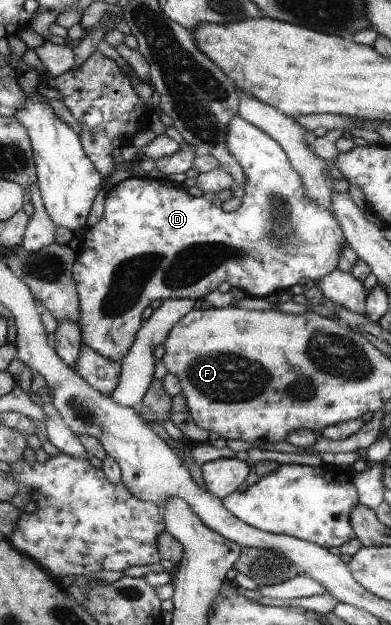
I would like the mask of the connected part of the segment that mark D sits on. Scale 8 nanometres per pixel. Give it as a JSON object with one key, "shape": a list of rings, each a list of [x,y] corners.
{"shape":[[[239,115],[232,116],[230,118],[230,122],[228,122],[228,126],[226,126],[226,147],[228,147],[228,151],[236,157],[237,163],[243,168],[244,174],[246,175],[246,183],[244,183],[245,194],[242,197],[242,205],[236,210],[232,212],[226,212],[222,209],[213,208],[210,201],[204,196],[193,196],[186,190],[186,187],[183,185],[178,185],[176,182],[167,179],[165,176],[151,175],[147,177],[129,177],[126,180],[118,182],[113,186],[113,189],[107,192],[105,204],[104,204],[104,214],[99,222],[97,222],[94,226],[89,226],[86,231],[86,237],[82,237],[80,243],[82,246],[78,248],[76,259],[73,265],[73,278],[77,285],[77,293],[79,297],[80,303],[80,325],[79,328],[82,331],[82,340],[83,343],[88,345],[88,347],[92,347],[92,349],[96,349],[100,355],[104,355],[104,357],[108,357],[108,359],[112,359],[112,362],[121,362],[121,359],[124,359],[124,356],[128,353],[128,350],[131,349],[134,341],[134,335],[136,335],[136,331],[139,331],[140,325],[142,325],[142,321],[140,321],[140,313],[142,313],[142,309],[145,309],[152,303],[152,301],[156,301],[156,299],[162,299],[166,301],[166,299],[199,299],[201,296],[205,296],[207,293],[218,289],[218,284],[226,281],[232,285],[232,288],[240,288],[245,290],[245,292],[249,296],[255,296],[259,298],[265,298],[266,296],[277,294],[278,292],[286,291],[291,288],[293,285],[296,285],[300,279],[304,279],[304,277],[308,277],[308,279],[313,279],[314,281],[318,281],[320,278],[326,277],[326,275],[332,273],[334,270],[339,267],[339,259],[340,253],[343,253],[344,245],[347,245],[346,237],[343,235],[343,228],[340,227],[339,220],[335,218],[334,215],[323,204],[316,203],[316,199],[312,199],[311,196],[307,195],[307,189],[304,188],[303,177],[300,177],[298,171],[291,163],[291,159],[287,155],[287,151],[284,147],[276,140],[273,136],[268,135],[262,128],[256,127],[256,124],[253,124],[249,120],[242,119]]]}

